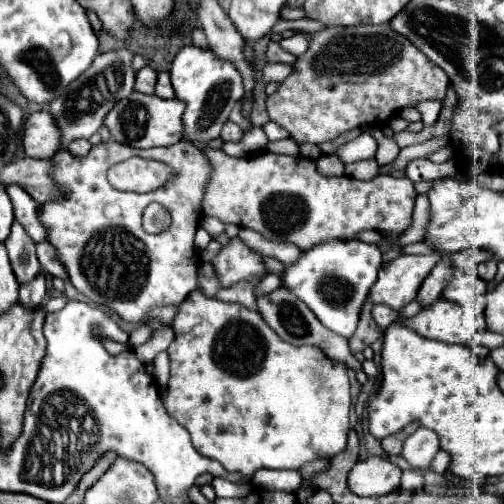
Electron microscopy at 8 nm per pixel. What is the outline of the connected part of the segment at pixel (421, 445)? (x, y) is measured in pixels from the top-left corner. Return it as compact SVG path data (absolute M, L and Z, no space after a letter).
M420 427L404 443L404 459L416 469L428 469L434 455L440 451L440 439L432 429Z

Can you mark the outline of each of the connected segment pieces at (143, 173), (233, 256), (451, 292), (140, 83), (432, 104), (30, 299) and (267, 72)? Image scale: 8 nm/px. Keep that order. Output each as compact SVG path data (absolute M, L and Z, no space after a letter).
M132 157L108 171L108 181L120 191L154 191L168 181L170 169L164 163Z
M230 239L230 243L218 253L212 265L216 267L216 273L220 275L224 287L234 285L242 279L264 277L268 273L262 265L262 257L250 251L240 239Z
M462 273L444 289L442 297L458 305L468 305L474 303L482 293L486 293L486 281L482 281L476 273Z
M142 67L142 69L136 73L134 91L154 93L154 85L156 85L156 71L154 71L152 67Z
M420 101L414 107L422 113L424 125L432 125L438 119L438 113L442 109L442 101Z
M40 271L40 275L32 279L32 283L20 285L20 303L24 303L26 307L38 307L42 305L44 299L46 299L46 275L44 271Z
M268 63L264 67L264 83L268 83L268 81L284 81L292 71L294 71L294 63L290 63L290 65Z

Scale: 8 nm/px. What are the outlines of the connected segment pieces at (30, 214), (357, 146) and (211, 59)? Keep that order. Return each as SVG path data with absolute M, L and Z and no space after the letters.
M8 187L8 193L10 193L10 199L12 199L12 205L14 205L14 217L16 221L20 221L26 229L26 233L38 243L38 241L48 241L46 233L44 231L44 225L40 223L40 217L38 217L38 203L22 189L22 187Z
M360 135L354 141L342 145L336 151L336 155L344 163L356 163L356 161L364 161L364 159L374 159L376 149L378 149L378 143L376 143L376 139L372 135Z
M188 45L182 47L180 53L174 57L170 79L176 99L186 103L186 111L182 115L184 141L208 143L212 139L218 139L232 107L244 97L242 77L234 69L234 65L220 61L210 49L198 49L194 45Z

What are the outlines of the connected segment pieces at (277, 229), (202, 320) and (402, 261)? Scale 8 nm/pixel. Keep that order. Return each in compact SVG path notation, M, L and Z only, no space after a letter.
M202 149L210 163L214 165L212 179L206 187L202 199L202 211L206 217L216 217L224 225L238 225L244 229L258 231L266 239L294 243L302 251L314 247L316 243L326 243L332 239L352 241L360 231L384 231L392 235L402 235L412 225L412 211L416 189L408 177L396 179L392 175L378 175L370 181L360 181L348 175L342 177L326 177L318 171L312 159L302 155L276 155L270 151L262 151L246 157L230 157L222 149Z
M196 289L192 291L180 305L172 323L174 329L174 341L168 347L168 357L170 357L170 379L166 387L166 397L164 397L164 407L170 417L174 417L182 427L188 429L192 435L194 447L210 459L216 459L228 473L238 473L244 475L246 479L252 479L258 469L294 469L300 471L304 463L316 461L316 459L332 459L344 447L348 445L348 431L350 431L350 379L348 379L348 367L344 361L334 361L330 355L324 355L320 347L292 347L292 343L284 343L272 331L262 315L258 311L252 311L240 303L228 303L220 301L214 297L206 297L204 291Z
M440 253L400 255L380 269L378 281L372 285L368 299L374 301L374 305L388 305L394 311L404 309L416 297L420 283L438 259Z

